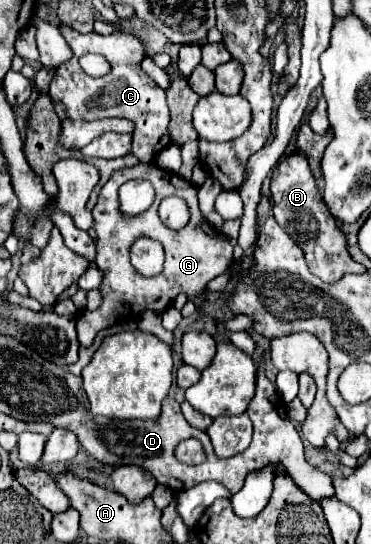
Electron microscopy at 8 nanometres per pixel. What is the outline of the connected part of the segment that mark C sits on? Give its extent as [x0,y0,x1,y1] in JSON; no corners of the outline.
[50,27,170,163]

